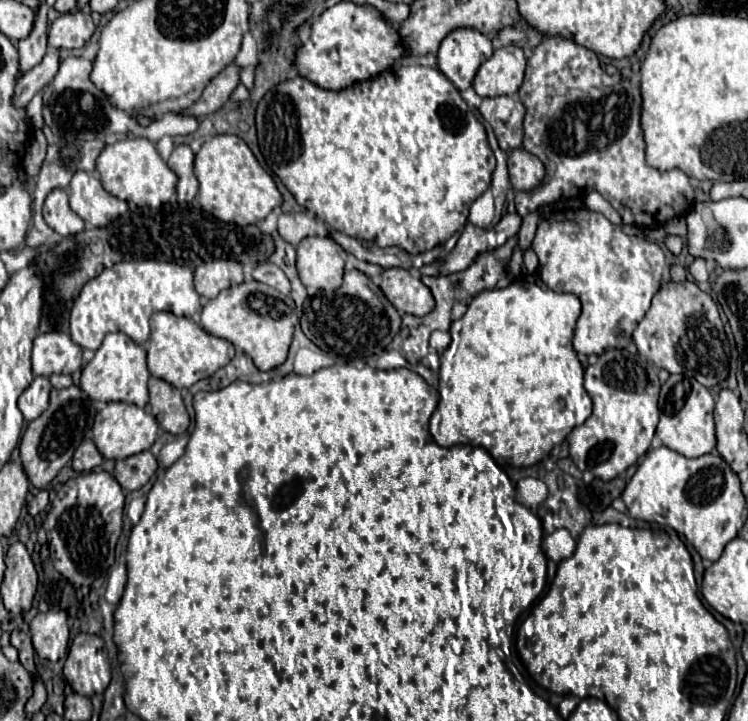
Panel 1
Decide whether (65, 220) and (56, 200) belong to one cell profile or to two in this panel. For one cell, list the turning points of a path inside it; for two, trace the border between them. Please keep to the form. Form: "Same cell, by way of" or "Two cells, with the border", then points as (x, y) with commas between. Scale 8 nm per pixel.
Same cell, by way of (61, 196)

